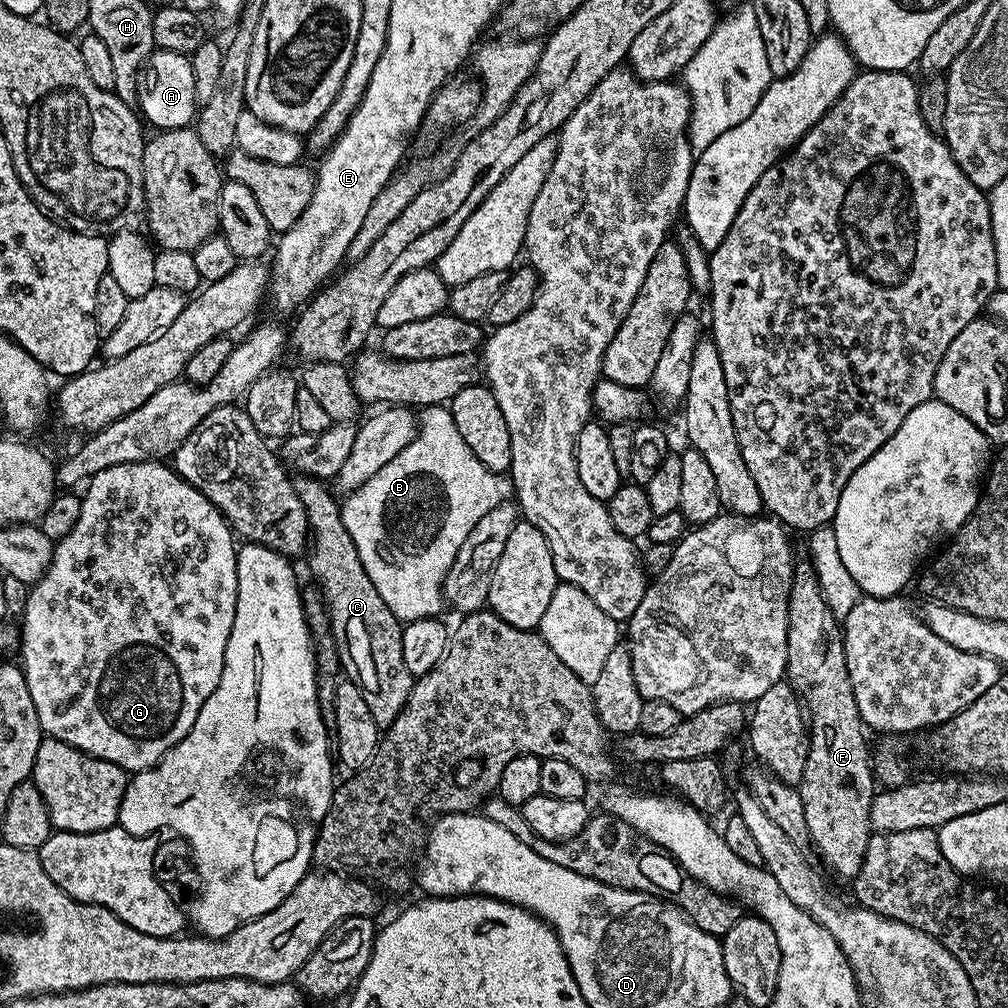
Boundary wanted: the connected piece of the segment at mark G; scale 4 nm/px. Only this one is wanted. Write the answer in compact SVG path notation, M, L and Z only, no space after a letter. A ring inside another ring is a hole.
M143 460L142 462L119 464L118 466L110 466L98 474L94 474L91 480L87 481L85 488L88 489L82 492L82 514L78 514L78 522L74 522L74 530L70 530L70 534L66 534L66 538L55 541L52 550L52 561L48 563L48 568L43 576L29 587L24 615L22 617L22 623L24 625L21 623L18 628L18 653L20 652L18 663L24 669L26 686L30 686L30 698L34 702L34 710L38 714L41 733L44 736L58 738L62 742L66 742L86 754L102 758L106 762L114 762L118 766L122 766L124 771L129 774L143 772L146 768L153 768L188 733L190 726L194 726L194 718L198 718L198 710L202 710L202 706L210 698L210 694L214 694L214 690L222 678L222 666L226 658L226 642L230 642L230 630L234 626L234 614L236 613L236 595L238 594L236 554L238 544L234 539L232 529L228 527L228 520L216 509L214 502L210 502L210 498L206 498L204 492L200 492L190 482L186 482L177 474L175 467L168 465L167 468L166 465L167 463L159 460Z

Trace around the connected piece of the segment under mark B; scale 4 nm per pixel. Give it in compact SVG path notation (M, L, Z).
M437 406L435 408L423 409L419 413L418 431L410 442L410 446L406 446L398 455L390 458L390 462L386 462L386 466L382 466L382 470L378 470L378 474L370 477L358 491L351 493L343 501L340 513L344 519L346 530L350 530L350 538L354 538L354 546L358 550L358 558L362 558L362 566L366 570L370 582L374 582L374 590L378 590L378 594L382 594L382 602L386 602L388 609L401 622L427 620L439 617L441 615L440 611L446 608L444 579L448 576L450 566L456 561L456 555L462 546L462 542L466 542L470 530L474 530L474 526L478 526L479 520L485 514L490 514L490 510L494 510L494 506L498 506L504 500L509 499L509 496L509 477L498 472L491 472L489 468L482 466L482 462L478 462L478 458L474 458L474 450L470 450L470 446L466 446L466 442L462 442L462 434L458 434L458 426L454 426L454 418L451 411L447 407Z

